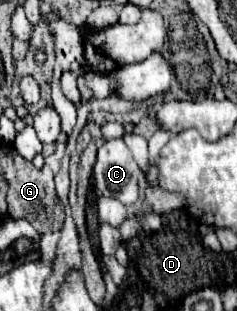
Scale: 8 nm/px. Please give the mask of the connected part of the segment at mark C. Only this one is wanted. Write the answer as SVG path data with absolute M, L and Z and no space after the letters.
M110 139L98 149L94 165L94 187L104 197L114 197L124 205L138 201L140 167L124 139Z

